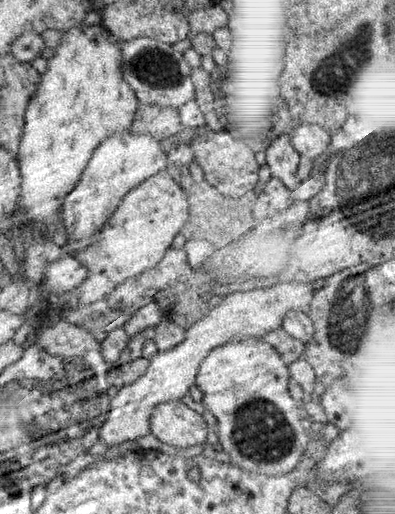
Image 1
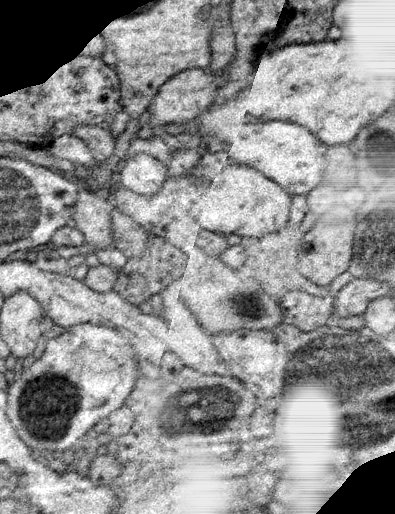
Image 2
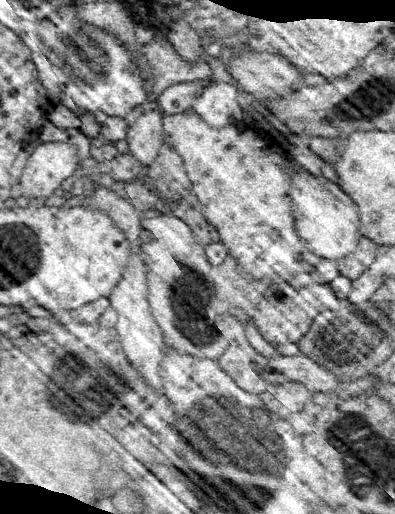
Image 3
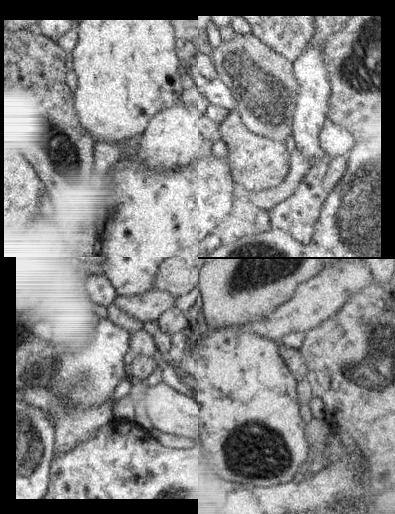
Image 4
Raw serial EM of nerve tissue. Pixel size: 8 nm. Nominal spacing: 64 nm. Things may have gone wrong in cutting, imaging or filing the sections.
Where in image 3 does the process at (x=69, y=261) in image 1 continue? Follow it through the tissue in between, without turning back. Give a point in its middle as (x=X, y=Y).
(x=217, y=104)

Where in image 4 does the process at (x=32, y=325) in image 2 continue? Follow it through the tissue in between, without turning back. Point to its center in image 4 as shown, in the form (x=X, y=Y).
(x=171, y=412)

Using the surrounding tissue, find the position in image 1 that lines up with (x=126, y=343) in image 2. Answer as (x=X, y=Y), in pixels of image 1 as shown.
(x=231, y=336)

